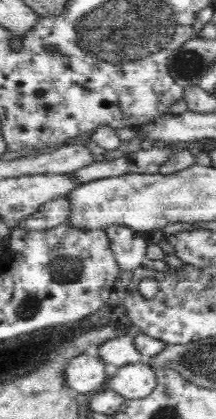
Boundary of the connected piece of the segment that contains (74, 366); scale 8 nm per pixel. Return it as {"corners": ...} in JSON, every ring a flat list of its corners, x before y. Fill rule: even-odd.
{"corners":[[89,348,68,362,64,379,73,394,98,392,105,388,105,364,97,354,97,348]]}

